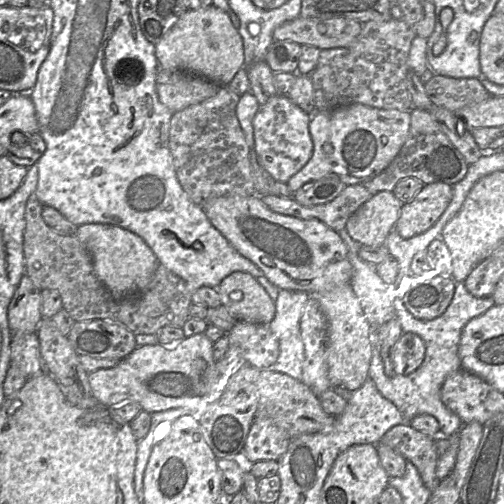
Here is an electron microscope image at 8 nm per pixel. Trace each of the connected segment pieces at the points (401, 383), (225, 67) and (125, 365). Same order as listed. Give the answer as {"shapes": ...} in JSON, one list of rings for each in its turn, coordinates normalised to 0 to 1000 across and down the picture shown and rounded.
{"shapes":[[[[903,558],[901,583],[893,603],[873,627],[859,633],[835,633],[821,627],[817,621],[810,617],[796,591],[784,591],[782,625],[792,637],[798,655],[812,655],[827,661],[837,671],[843,685],[843,700],[837,720],[827,732],[823,732],[817,740],[808,744],[786,742],[780,748],[770,748],[766,744],[762,736],[762,720],[750,696],[750,653],[746,659],[736,655],[736,710],[732,724],[732,746],[742,756],[748,772],[764,790],[768,790],[788,806],[788,810],[800,823],[802,831],[808,835],[808,841],[813,841],[817,831],[833,821],[851,821],[861,825],[871,837],[875,863],[881,865],[883,875],[889,875],[889,885],[885,887],[885,893],[891,889],[895,879],[895,867],[891,865],[909,861],[911,853],[917,849],[921,839],[907,821],[897,817],[879,800],[875,792],[875,768],[891,744],[917,732],[915,716],[909,706],[909,687],[913,661],[919,647],[931,633],[960,621],[980,605],[982,599],[974,587],[948,591],[935,585],[927,577],[919,558]]],[[[417,10],[373,20],[308,89],[315,137],[361,141],[407,155],[435,171],[452,171],[468,145],[484,133],[482,79],[454,30]]],[[[407,663],[371,669],[345,685],[274,687],[226,730],[179,740],[183,780],[216,810],[270,800],[300,823],[351,810],[405,817],[440,786],[454,760],[437,742],[423,700],[423,679]]]]}

